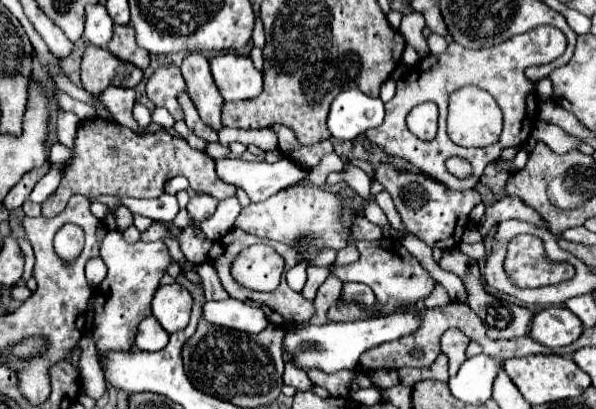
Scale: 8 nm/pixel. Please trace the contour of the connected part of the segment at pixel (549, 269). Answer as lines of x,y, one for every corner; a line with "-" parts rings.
531,234
515,236
509,242
505,270
511,276
511,280
521,288
557,284
569,280
575,274
573,266
567,262
553,264
553,260
545,260
541,238

